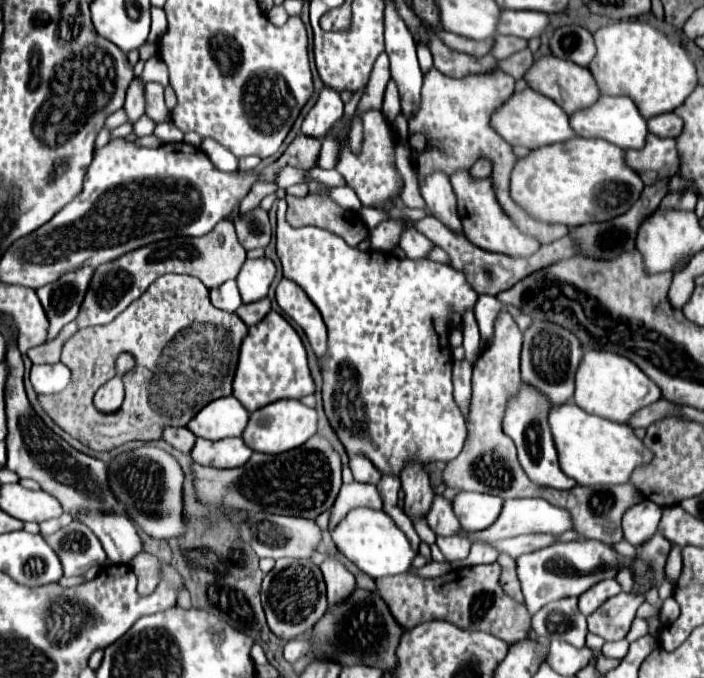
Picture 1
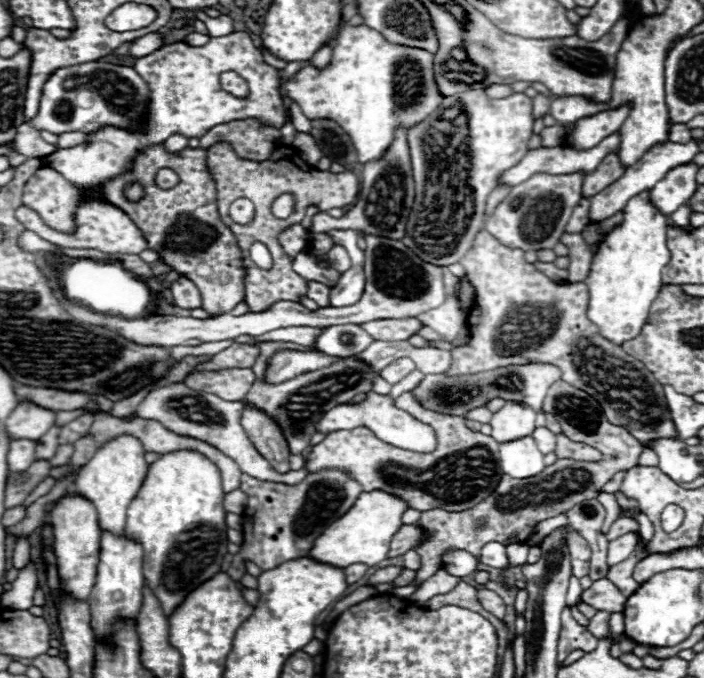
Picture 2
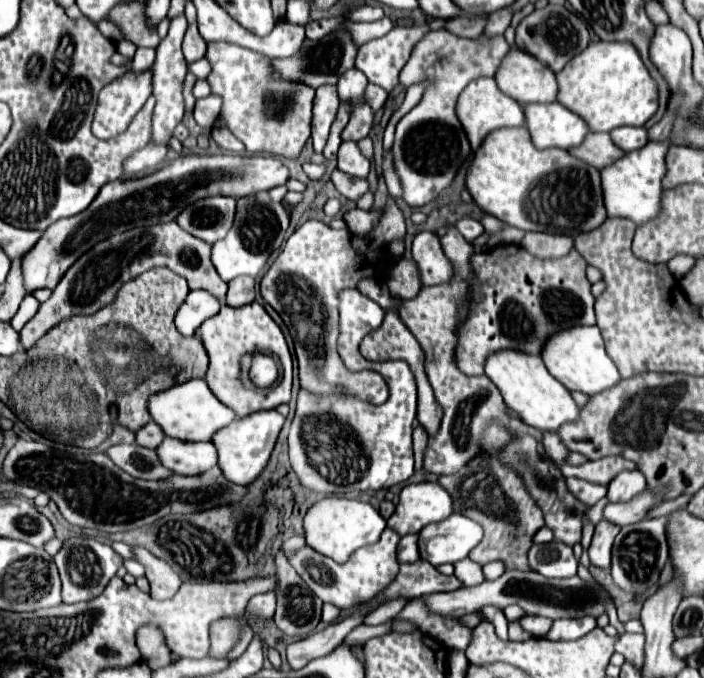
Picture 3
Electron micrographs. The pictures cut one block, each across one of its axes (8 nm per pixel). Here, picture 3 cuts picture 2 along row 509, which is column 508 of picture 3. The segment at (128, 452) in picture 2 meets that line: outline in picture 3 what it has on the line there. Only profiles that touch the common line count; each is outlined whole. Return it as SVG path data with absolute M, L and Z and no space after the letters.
M482 78L474 80L474 84L468 84L458 98L458 118L462 120L462 126L466 128L472 152L480 148L484 138L498 128L514 128L514 126L524 126L526 124L526 114L524 108L510 96L506 96L494 78Z

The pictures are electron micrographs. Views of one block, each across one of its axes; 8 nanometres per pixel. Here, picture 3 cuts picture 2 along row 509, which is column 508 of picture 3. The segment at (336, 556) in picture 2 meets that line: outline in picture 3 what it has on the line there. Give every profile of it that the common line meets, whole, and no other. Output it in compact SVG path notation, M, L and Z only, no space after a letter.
M498 352L486 360L486 376L494 380L502 392L504 402L514 410L522 422L542 432L558 432L564 424L572 424L580 418L580 406L570 392L546 370L540 356L526 356L524 352Z

